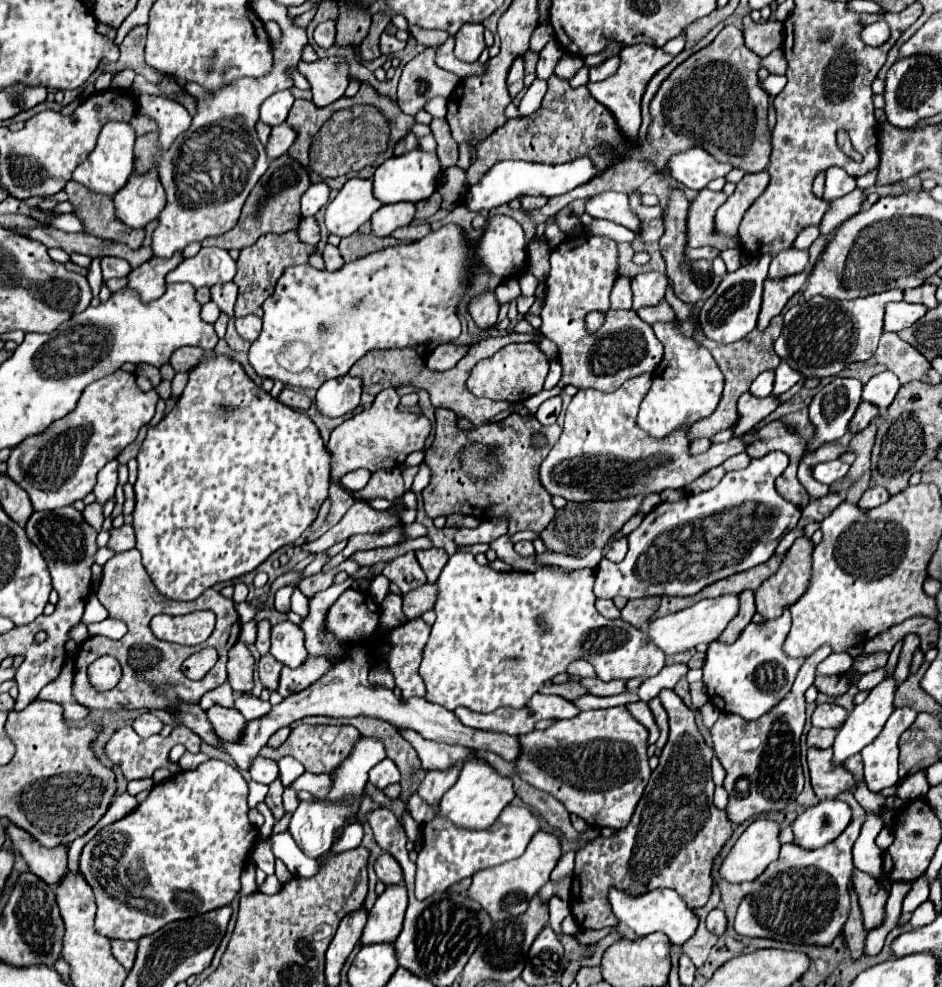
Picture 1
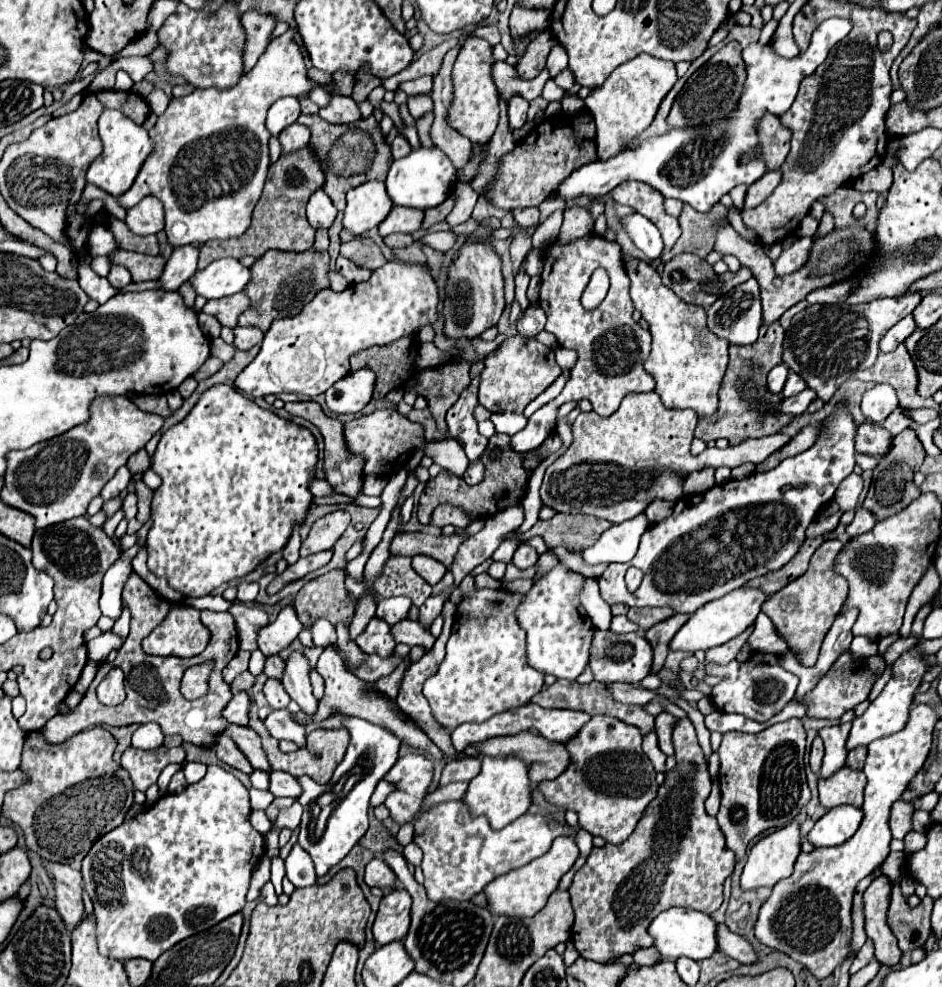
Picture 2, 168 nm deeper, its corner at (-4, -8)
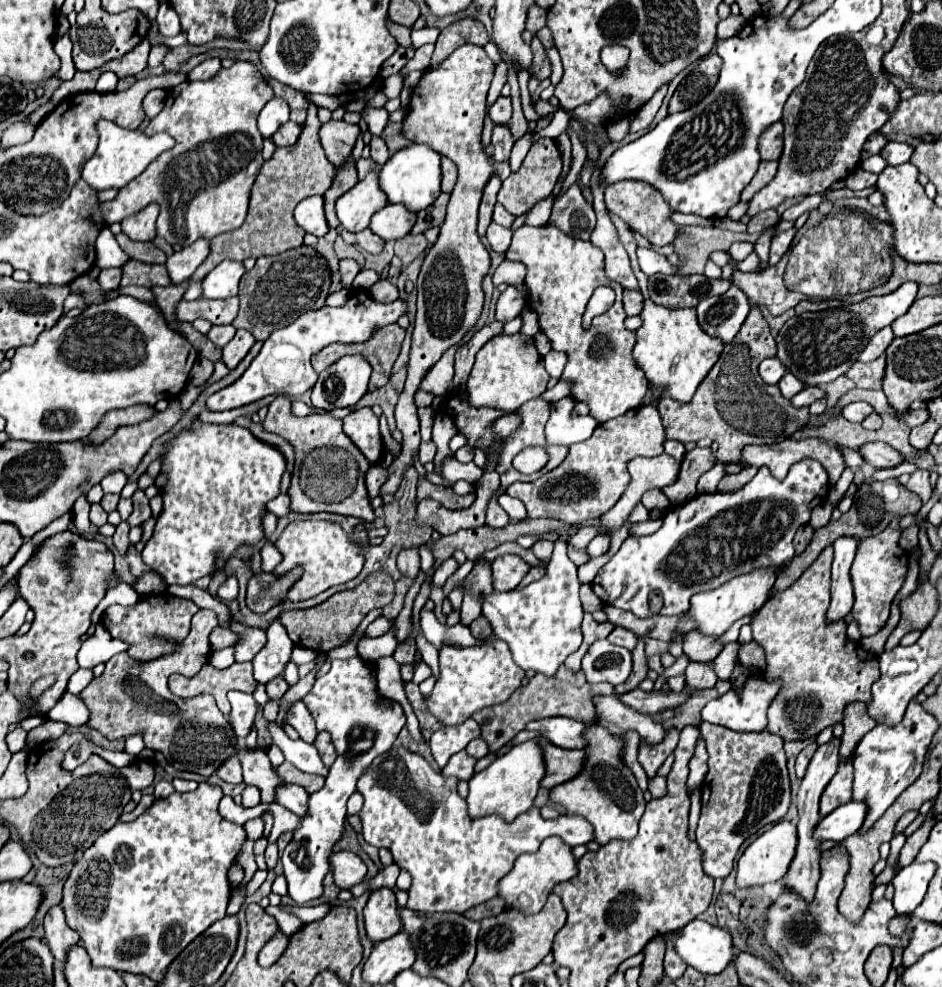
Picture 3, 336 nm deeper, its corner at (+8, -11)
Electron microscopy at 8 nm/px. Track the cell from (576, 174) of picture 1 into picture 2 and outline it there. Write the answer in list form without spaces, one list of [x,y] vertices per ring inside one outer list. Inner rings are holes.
[[[830,17],[822,21],[812,33],[810,47],[794,59],[782,59],[770,45],[760,45],[758,41],[750,43],[742,51],[742,59],[746,63],[746,89],[730,117],[706,127],[670,129],[664,135],[644,139],[640,145],[624,149],[606,161],[598,159],[594,163],[586,163],[558,187],[556,195],[564,199],[580,195],[602,197],[616,185],[634,179],[652,185],[664,197],[678,199],[700,213],[708,213],[722,199],[722,195],[730,193],[730,189],[740,183],[752,185],[766,173],[766,163],[760,155],[760,141],[756,131],[758,119],[764,113],[778,117],[786,113],[796,99],[800,81],[814,73],[820,63],[824,63],[828,51],[840,39],[844,39],[850,29],[852,21],[846,17]]]

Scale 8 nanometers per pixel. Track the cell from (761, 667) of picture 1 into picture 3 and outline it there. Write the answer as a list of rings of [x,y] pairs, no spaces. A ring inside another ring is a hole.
[[[752,674],[742,686],[742,690],[730,688],[720,698],[710,700],[702,710],[702,720],[710,724],[720,724],[738,732],[760,732],[766,728],[766,710],[770,706],[770,700],[774,700],[774,696],[778,694],[780,686],[782,686],[782,680],[766,680],[764,676]]]

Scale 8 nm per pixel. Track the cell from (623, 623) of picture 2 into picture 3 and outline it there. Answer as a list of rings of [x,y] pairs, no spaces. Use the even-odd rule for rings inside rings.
[[[614,628],[610,632],[610,636],[608,636],[608,642],[624,646],[628,650],[634,650],[634,646],[636,646],[636,634],[630,632],[630,630],[626,630],[626,628]]]

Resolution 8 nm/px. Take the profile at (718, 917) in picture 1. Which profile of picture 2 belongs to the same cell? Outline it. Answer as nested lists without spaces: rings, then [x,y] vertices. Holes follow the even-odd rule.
[[[718,925],[718,947],[728,957],[740,961],[742,965],[752,965],[758,961],[754,947],[740,935],[726,929],[726,925]]]

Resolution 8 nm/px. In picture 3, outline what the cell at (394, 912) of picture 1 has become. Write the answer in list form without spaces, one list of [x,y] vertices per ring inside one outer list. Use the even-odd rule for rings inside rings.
[[[380,888],[370,894],[364,908],[364,926],[372,942],[382,942],[402,930],[398,902],[390,888]]]

